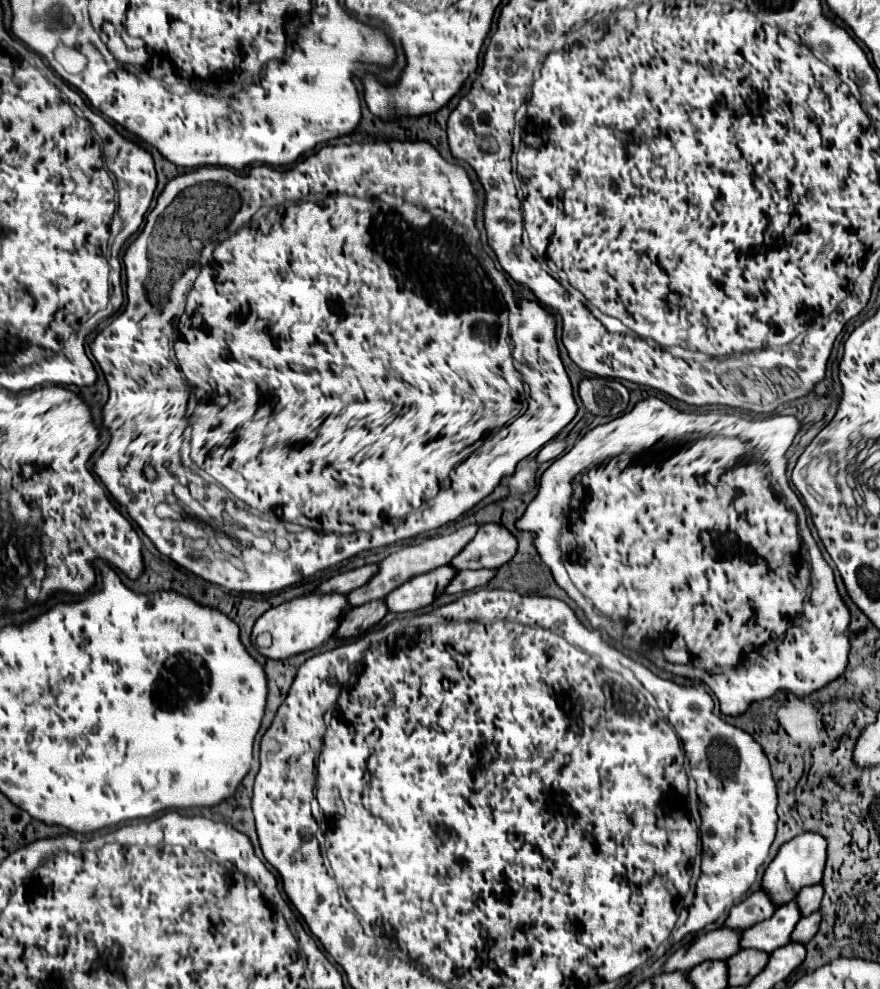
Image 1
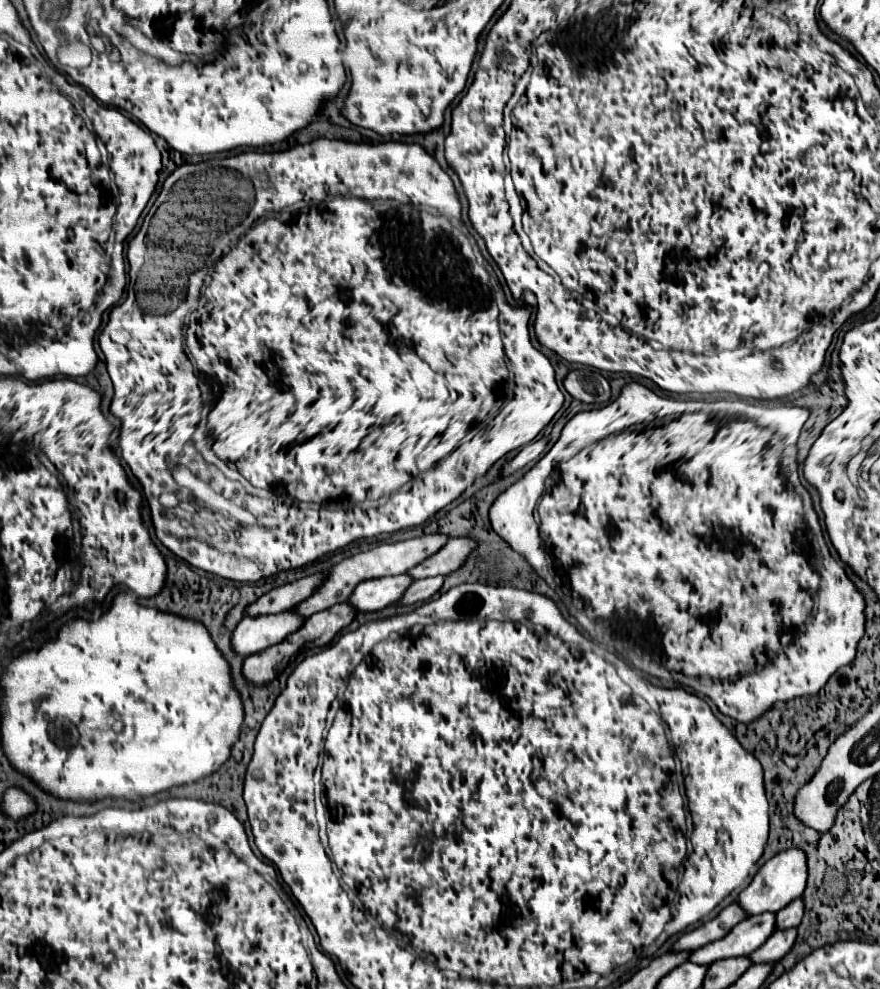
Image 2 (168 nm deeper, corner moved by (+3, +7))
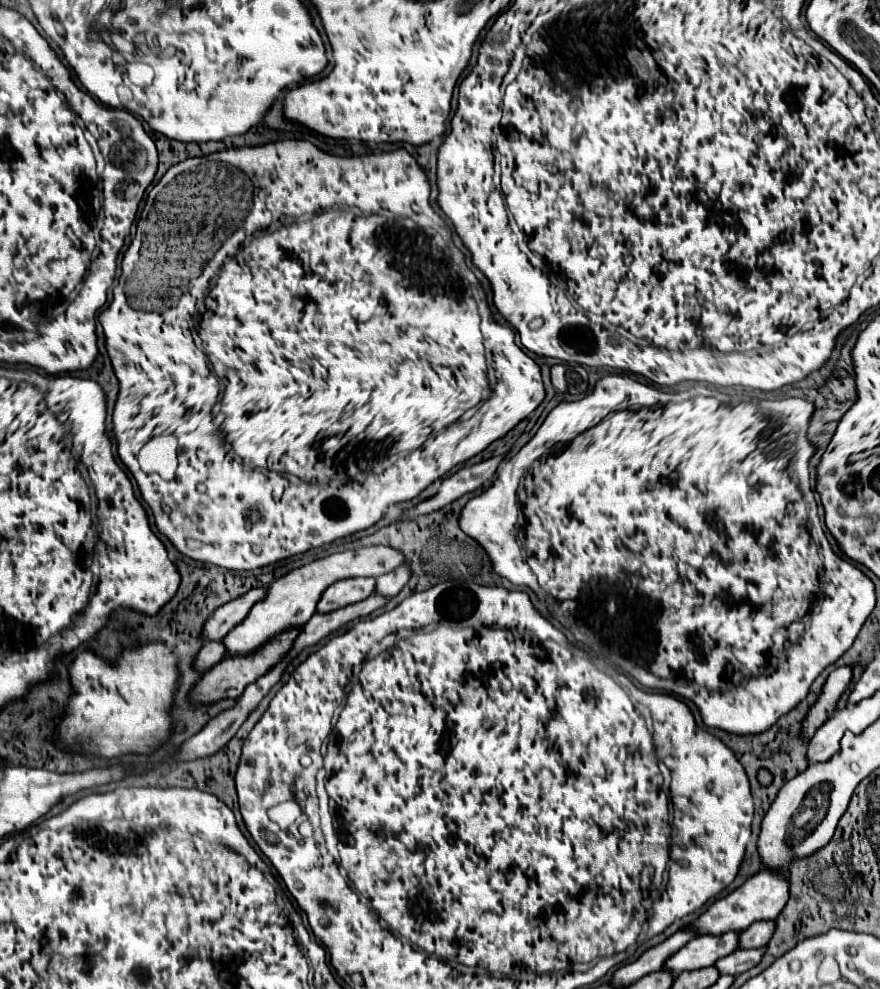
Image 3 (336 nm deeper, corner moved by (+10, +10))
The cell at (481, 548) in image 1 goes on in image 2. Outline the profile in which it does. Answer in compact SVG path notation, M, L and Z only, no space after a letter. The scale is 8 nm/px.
M453 537L439 553L431 555L427 561L421 561L415 565L415 569L409 571L413 579L425 579L425 577L435 577L435 575L451 575L457 571L469 555L475 551L479 543L471 537Z

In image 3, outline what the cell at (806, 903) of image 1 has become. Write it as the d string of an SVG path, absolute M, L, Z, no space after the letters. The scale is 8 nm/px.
M754 922L748 930L738 936L738 950L764 948L772 938L772 926L774 922Z

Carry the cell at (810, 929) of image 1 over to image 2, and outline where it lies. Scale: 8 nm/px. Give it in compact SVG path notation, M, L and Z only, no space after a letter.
M797 927L793 929L785 929L785 931L777 931L769 937L769 941L765 941L759 949L751 955L753 963L765 963L765 961L779 961L783 955L787 955L791 951L791 945L795 943L797 937Z

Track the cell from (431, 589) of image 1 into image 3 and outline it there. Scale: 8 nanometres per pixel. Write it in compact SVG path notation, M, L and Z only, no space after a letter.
M348 578L348 580L338 580L332 586L328 586L318 604L316 604L316 612L326 614L338 608L344 608L348 604L356 604L360 600L366 600L372 590L374 590L374 578Z

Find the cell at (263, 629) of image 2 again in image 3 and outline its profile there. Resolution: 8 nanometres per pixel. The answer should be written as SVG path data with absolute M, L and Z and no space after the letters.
M204 642L204 646L198 650L198 654L194 658L194 668L198 672L206 672L216 662L220 662L224 658L224 648L222 646L224 646L222 642Z

